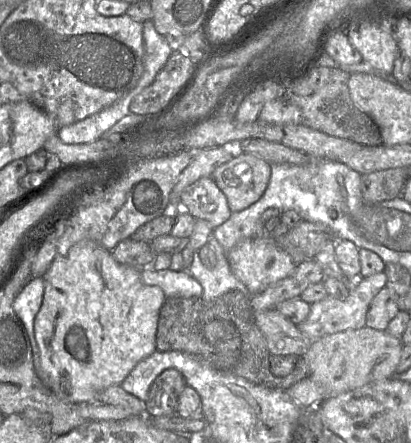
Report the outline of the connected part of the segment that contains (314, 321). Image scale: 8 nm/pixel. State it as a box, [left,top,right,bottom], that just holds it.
[297,272,387,343]

